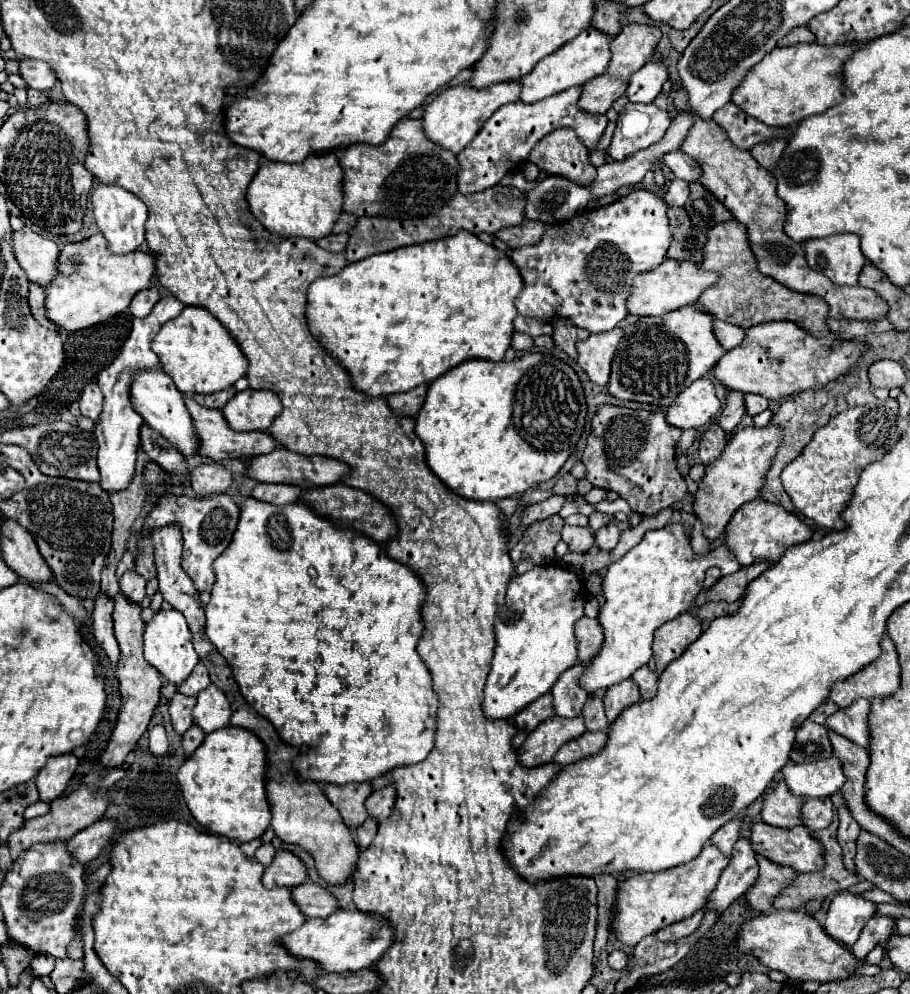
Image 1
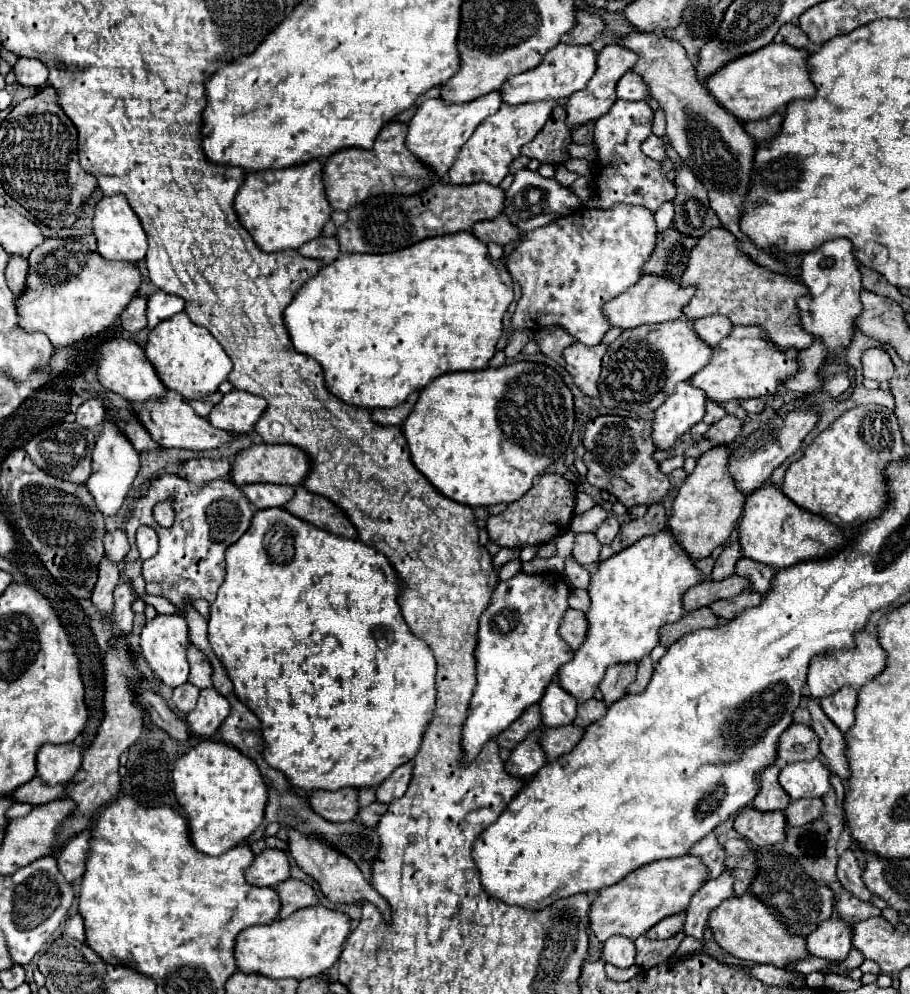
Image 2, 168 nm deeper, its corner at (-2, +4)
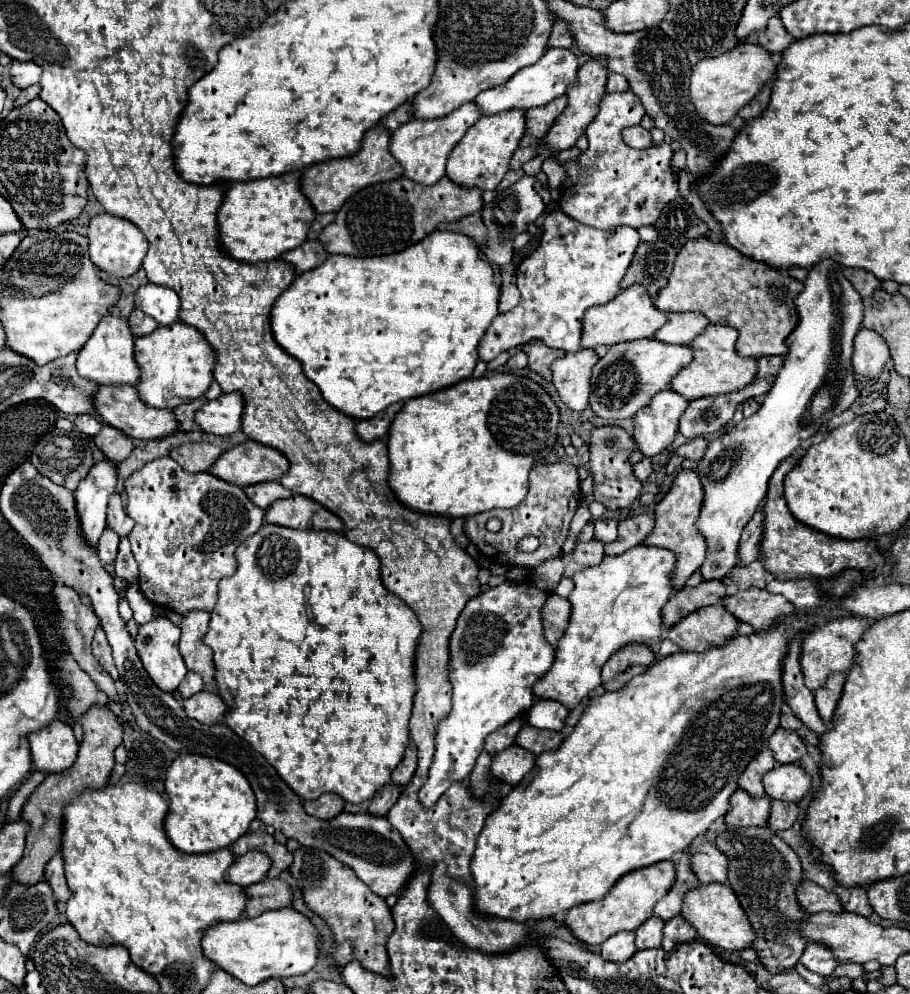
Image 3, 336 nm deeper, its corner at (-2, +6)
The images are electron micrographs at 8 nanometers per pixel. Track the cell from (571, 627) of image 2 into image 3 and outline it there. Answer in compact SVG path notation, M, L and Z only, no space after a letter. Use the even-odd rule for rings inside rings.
M555 592L549 594L547 604L543 606L543 626L545 626L545 638L551 642L551 646L557 646L559 638L563 636L563 630L567 628L567 618L571 618L571 604L567 598L557 596Z

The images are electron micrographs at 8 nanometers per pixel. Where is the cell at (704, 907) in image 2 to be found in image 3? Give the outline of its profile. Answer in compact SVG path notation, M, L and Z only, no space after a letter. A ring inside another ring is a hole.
M677 914L675 918L671 918L671 922L665 922L665 928L663 928L663 950L669 952L675 946L679 946L683 942L691 942L695 938L697 938L697 934L695 934L695 930L691 930L691 924L683 922L681 914Z

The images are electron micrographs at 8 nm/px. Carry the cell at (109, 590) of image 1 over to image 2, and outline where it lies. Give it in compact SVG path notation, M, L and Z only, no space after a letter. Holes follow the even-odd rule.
M123 528L107 530L105 536L103 536L103 544L105 544L105 554L111 556L111 560L117 560L117 562L121 562L129 552L127 532Z

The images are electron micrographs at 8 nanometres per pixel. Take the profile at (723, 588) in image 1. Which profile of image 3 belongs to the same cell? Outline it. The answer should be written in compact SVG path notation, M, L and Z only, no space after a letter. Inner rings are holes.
M703 580L699 586L683 586L665 604L663 622L667 626L673 626L683 616L687 616L699 608L719 604L725 596L727 596L727 590L721 580Z

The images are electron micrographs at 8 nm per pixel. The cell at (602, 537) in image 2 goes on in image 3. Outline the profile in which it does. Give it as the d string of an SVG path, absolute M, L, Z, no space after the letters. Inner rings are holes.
M599 518L595 522L595 538L603 544L613 542L617 538L617 520L613 518Z

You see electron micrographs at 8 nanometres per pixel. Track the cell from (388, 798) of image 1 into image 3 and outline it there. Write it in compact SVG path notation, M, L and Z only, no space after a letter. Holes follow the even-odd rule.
M409 742L407 750L405 750L405 758L401 760L401 764L391 772L391 780L397 784L397 786L405 786L413 774L417 770L417 750L415 750L415 744Z

